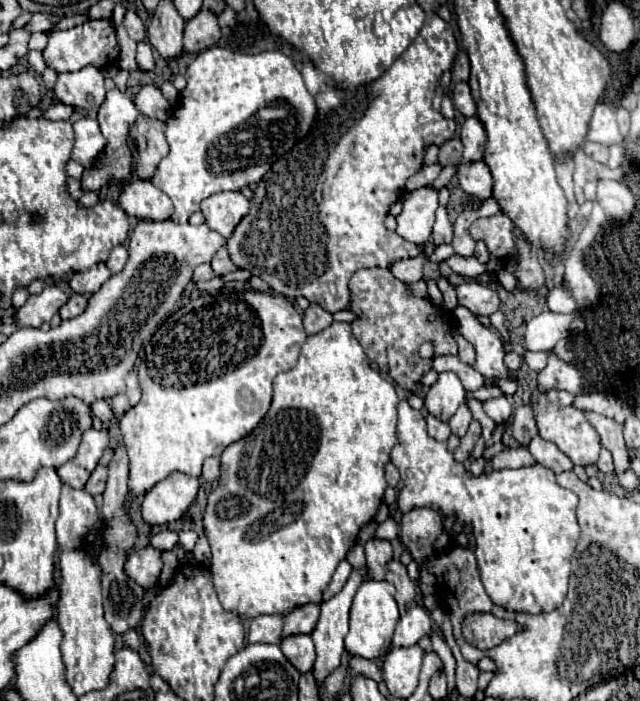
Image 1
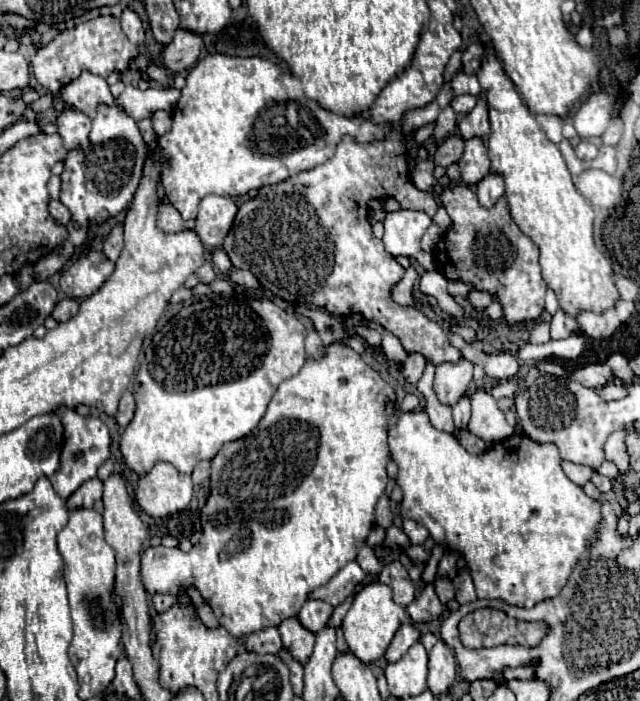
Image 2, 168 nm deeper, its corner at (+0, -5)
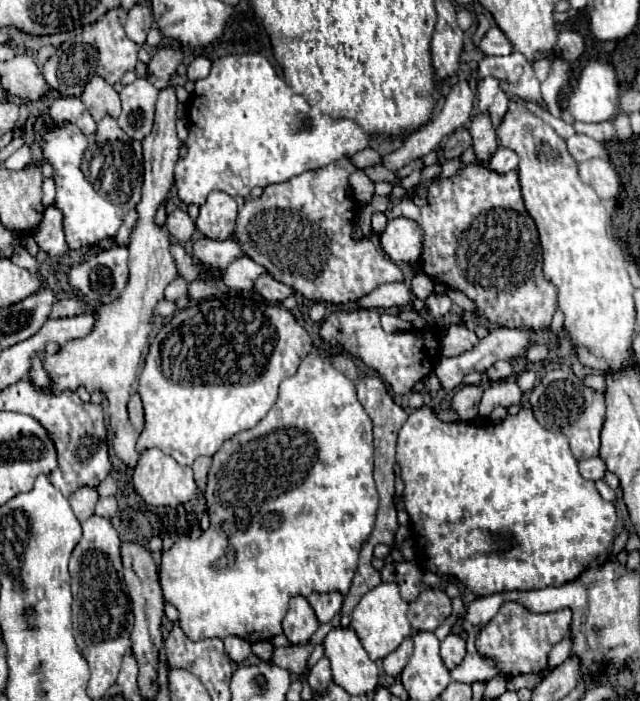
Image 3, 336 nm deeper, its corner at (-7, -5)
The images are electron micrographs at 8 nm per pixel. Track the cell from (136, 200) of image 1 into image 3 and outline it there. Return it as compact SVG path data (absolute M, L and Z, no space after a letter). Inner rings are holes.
M175 209L173 213L167 215L165 227L169 231L169 235L181 243L187 243L195 231L195 223L193 219L187 215L187 211L183 209Z

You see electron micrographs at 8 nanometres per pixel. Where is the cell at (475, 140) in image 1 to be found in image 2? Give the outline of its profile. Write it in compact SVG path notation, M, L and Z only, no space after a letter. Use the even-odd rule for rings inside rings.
M478 97L478 105L458 123L458 127L460 127L464 139L470 139L474 135L482 137L484 141L488 139L490 121L488 121L488 105L486 105L484 97Z

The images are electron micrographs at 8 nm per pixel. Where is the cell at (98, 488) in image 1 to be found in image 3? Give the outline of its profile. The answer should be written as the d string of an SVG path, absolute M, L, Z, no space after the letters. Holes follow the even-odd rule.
M81 487L81 489L77 489L69 497L69 503L71 503L71 509L73 509L75 517L79 521L85 521L87 517L91 517L95 513L97 499L99 499L99 493L97 493L95 487Z

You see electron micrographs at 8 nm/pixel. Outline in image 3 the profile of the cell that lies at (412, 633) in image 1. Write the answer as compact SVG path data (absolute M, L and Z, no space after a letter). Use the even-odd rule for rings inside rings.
M407 637L393 653L389 653L389 655L383 659L385 673L397 677L397 675L403 671L403 667L407 665L411 653L413 653L413 637Z

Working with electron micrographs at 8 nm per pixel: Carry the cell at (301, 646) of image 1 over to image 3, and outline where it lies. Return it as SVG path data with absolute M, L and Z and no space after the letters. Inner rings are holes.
M293 597L289 611L283 619L283 635L293 645L307 645L313 633L319 629L319 621L305 597Z

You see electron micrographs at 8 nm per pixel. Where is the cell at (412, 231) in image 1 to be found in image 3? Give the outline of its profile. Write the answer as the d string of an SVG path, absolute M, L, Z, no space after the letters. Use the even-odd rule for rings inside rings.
M391 219L387 229L381 233L379 243L395 263L419 263L423 253L423 229L413 219Z

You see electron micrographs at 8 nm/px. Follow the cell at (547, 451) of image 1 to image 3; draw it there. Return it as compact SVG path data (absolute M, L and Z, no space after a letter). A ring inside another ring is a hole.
M591 457L591 459L585 459L585 461L579 461L579 471L581 471L583 479L597 481L597 479L603 479L605 465L599 457Z

